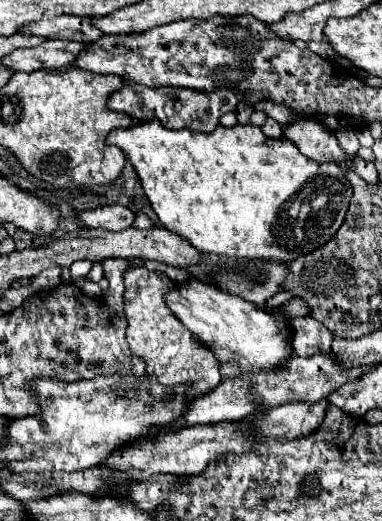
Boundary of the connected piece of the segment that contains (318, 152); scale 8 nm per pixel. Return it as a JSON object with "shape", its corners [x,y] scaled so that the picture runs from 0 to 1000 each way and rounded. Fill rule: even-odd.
{"shape":[[[788,226],[767,242],[746,242],[741,261],[757,265],[809,307],[825,307],[825,311],[877,307],[898,322],[919,322],[924,315],[924,303],[914,303],[898,292],[877,257],[819,226]]]}

